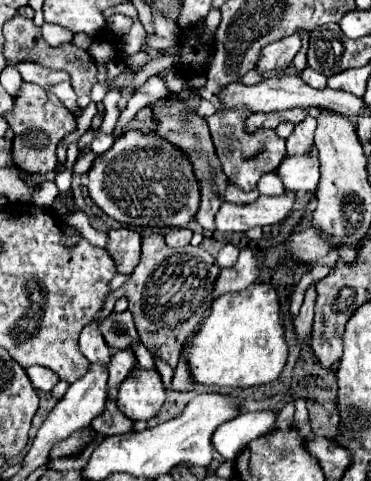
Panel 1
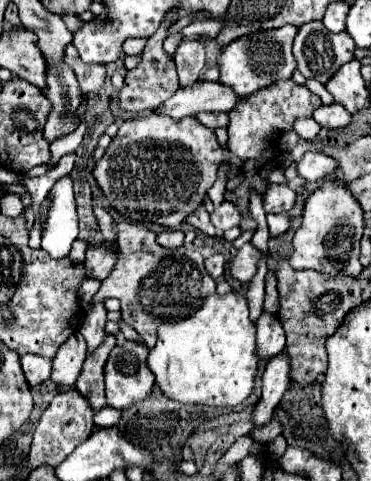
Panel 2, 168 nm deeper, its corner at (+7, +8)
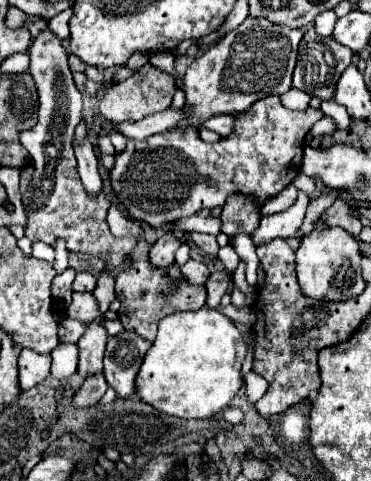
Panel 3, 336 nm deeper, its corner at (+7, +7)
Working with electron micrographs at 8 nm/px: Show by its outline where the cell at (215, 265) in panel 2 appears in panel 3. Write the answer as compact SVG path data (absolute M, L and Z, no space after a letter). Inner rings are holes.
M189 259L185 265L179 267L181 269L181 277L185 281L189 281L191 285L203 285L209 277L209 271L207 271L207 265L201 263L201 261L193 261Z

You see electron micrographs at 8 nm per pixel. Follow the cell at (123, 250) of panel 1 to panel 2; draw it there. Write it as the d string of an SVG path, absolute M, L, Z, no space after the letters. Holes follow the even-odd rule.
M113 242L113 248L105 248L105 244L89 244L87 248L87 258L85 258L85 268L87 276L91 278L107 278L113 266L117 264L117 244Z

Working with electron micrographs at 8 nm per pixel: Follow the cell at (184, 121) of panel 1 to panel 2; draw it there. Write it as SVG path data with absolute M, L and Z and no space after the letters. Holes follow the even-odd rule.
M201 206L201 208L197 208L193 214L189 214L185 222L191 224L191 226L195 226L197 230L209 234L209 236L215 236L215 234L217 234L217 230L213 228L213 224L211 224L211 220L209 220L209 212L205 210L205 206Z

